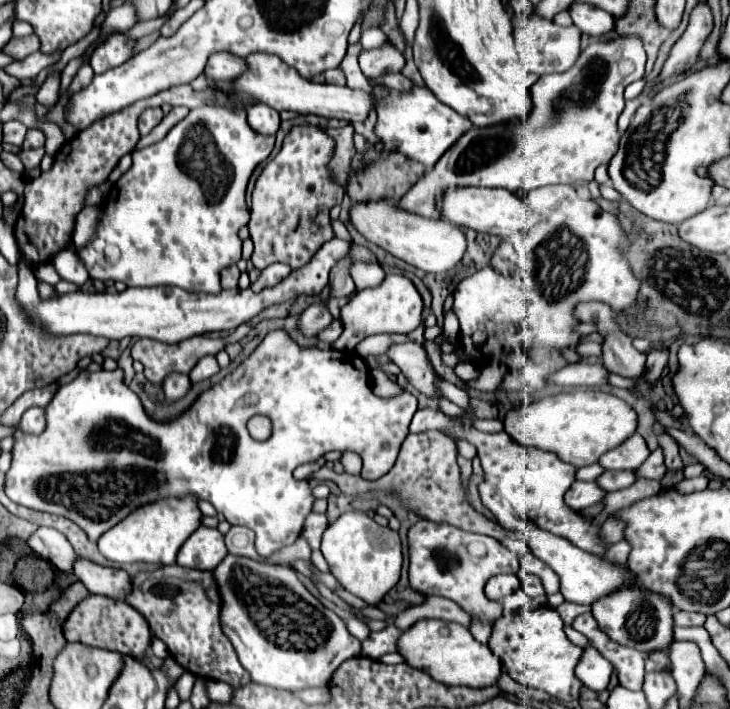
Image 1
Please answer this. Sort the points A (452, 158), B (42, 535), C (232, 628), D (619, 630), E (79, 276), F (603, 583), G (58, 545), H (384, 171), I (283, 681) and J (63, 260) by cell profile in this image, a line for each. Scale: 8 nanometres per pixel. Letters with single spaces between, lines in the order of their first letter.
A
B G
C I
D
E J
F
H

